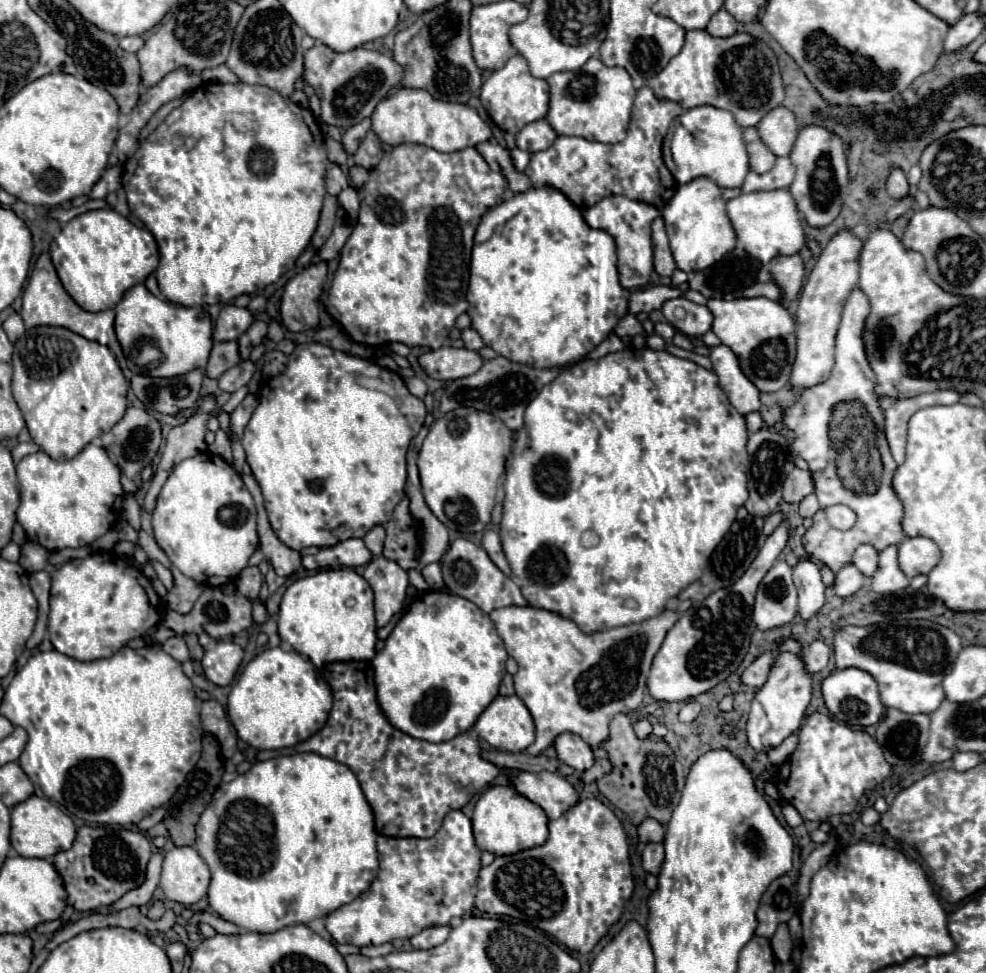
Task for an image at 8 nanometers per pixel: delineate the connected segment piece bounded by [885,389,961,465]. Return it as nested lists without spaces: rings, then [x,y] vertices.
[[[953,389],[923,393],[911,399],[899,399],[889,409],[885,409],[885,437],[891,449],[891,455],[897,465],[905,459],[905,443],[907,443],[907,423],[913,413],[929,405],[953,405],[959,401],[959,393]]]

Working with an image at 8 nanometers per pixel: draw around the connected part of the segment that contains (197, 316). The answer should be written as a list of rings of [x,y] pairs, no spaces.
[[[145,285],[131,287],[115,305],[115,331],[127,367],[149,377],[175,377],[191,369],[205,369],[211,351],[211,317],[203,307],[183,307],[157,299]]]

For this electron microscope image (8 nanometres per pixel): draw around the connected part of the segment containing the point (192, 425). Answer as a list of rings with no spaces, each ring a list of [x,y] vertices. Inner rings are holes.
[[[205,395],[205,397],[199,399],[199,405],[197,405],[195,413],[183,425],[177,425],[169,431],[169,435],[165,439],[165,451],[163,451],[161,463],[159,463],[159,467],[153,475],[151,487],[145,495],[145,503],[143,503],[145,511],[153,511],[155,499],[157,499],[163,483],[167,481],[167,475],[171,473],[171,469],[179,461],[207,451],[207,445],[205,445],[207,421],[215,413],[217,413],[217,399],[213,395]]]

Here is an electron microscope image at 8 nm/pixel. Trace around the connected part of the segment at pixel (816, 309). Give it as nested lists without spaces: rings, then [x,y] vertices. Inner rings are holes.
[[[841,231],[835,235],[829,245],[823,249],[815,269],[811,271],[807,285],[801,291],[799,309],[797,309],[797,359],[791,371],[791,387],[797,391],[815,387],[831,375],[833,355],[835,355],[835,333],[839,327],[843,303],[851,289],[857,287],[859,281],[859,249],[861,241],[849,231]]]

